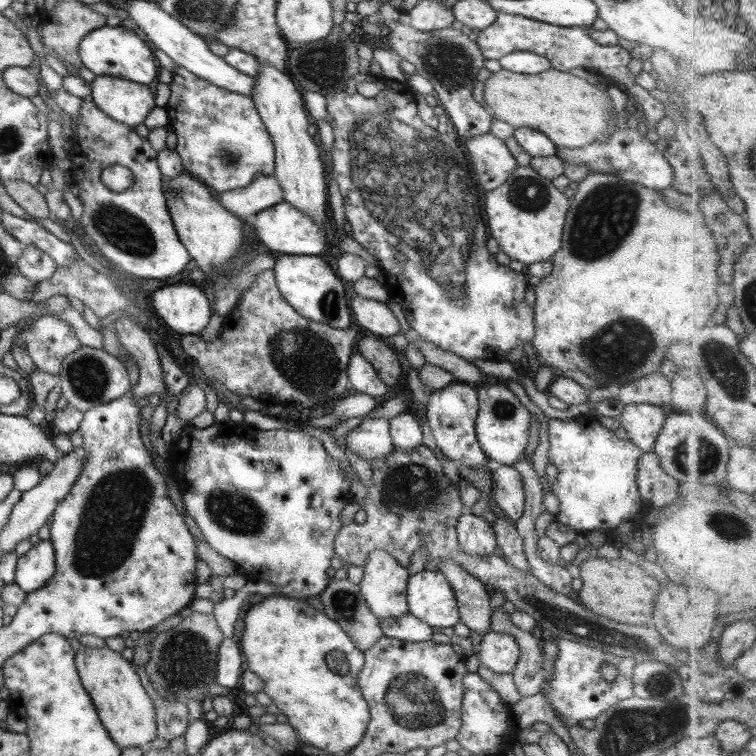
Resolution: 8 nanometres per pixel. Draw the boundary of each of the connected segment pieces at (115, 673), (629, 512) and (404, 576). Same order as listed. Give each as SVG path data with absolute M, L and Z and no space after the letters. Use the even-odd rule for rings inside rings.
M105 646L98 649L88 647L78 651L75 663L81 683L91 696L98 717L120 750L131 746L149 748L152 740L158 736L156 708L130 661Z
M592 416L568 420L549 418L548 440L550 464L558 469L557 479L551 487L551 492L560 502L554 520L570 526L577 532L606 530L608 540L616 542L619 547L630 547L628 538L636 532L640 524L649 520L644 516L647 505L641 498L636 482L638 458L642 456L643 450L630 440L620 440L614 431L604 428L598 419Z
M373 550L369 554L359 587L379 620L409 613L406 593L409 578L407 570L385 550Z

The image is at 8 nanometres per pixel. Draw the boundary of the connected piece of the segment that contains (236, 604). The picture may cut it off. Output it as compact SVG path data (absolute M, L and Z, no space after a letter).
M248 582L232 598L214 598L214 618L225 638L234 636L234 624L241 615L240 608L244 604L244 599L248 599L254 592L271 596L277 594L279 590L275 584L268 582L256 582L254 585Z

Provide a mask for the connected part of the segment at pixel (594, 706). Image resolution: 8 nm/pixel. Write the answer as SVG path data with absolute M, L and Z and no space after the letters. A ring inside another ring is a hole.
M556 639L555 643L559 648L559 655L555 662L555 671L550 681L550 694L547 700L554 714L562 715L564 725L555 721L561 729L569 731L572 726L579 726L582 720L594 720L608 711L608 708L633 696L633 670L636 664L631 658L617 657L608 651L598 650L596 647L571 639ZM606 663L614 664L618 670L614 683L606 682L600 674L599 668Z

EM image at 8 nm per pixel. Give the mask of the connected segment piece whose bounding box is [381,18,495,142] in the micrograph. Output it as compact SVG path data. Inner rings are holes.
M406 18L397 22L396 28L388 30L385 26L381 29L388 38L387 46L394 49L401 58L416 66L416 72L428 79L434 86L434 95L446 113L450 122L454 124L458 137L465 142L471 138L482 136L490 132L495 117L489 114L474 99L474 84L486 74L484 62L486 58L476 41L470 40L461 30L454 30L452 26L442 30L422 33L412 29L411 22Z

